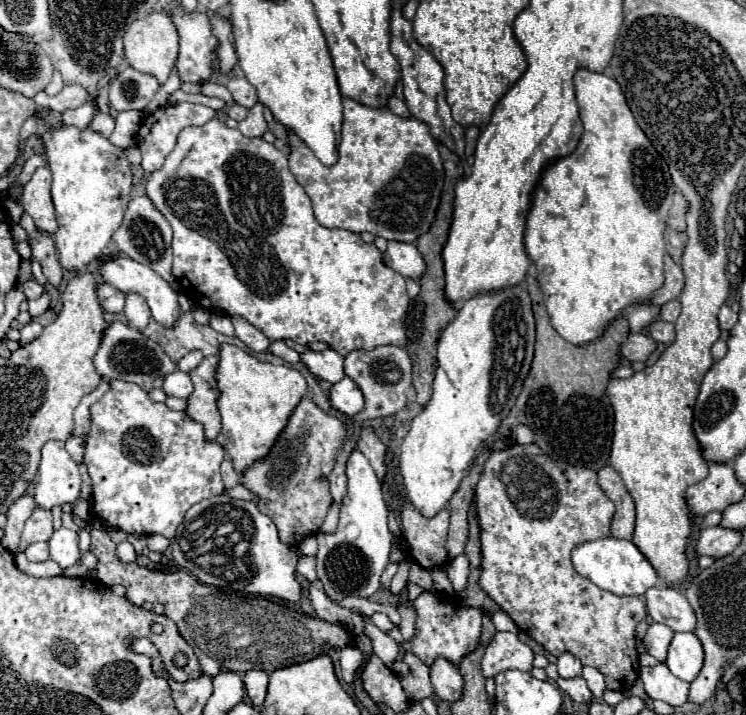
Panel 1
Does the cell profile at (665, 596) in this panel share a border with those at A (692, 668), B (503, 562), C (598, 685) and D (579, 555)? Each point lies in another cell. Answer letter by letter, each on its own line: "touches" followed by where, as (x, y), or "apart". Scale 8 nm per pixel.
A: touches (684, 631)
B: touches (645, 606)
C: apart
D: touches (649, 589)

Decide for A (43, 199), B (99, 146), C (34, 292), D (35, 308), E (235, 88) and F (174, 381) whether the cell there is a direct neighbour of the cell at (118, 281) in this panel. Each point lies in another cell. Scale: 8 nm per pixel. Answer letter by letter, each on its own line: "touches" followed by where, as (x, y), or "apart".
A: apart
B: touches (99, 258)
C: apart
D: apart
E: apart
F: apart

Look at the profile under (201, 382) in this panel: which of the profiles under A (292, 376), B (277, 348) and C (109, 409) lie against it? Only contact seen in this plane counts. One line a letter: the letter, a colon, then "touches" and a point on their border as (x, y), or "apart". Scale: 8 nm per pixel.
A: touches (218, 393)
B: apart
C: touches (201, 426)

